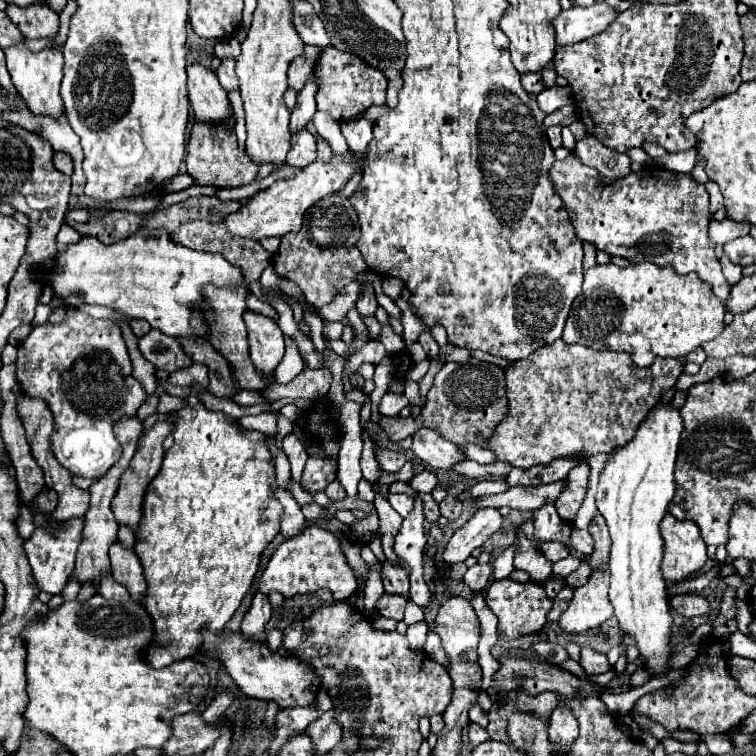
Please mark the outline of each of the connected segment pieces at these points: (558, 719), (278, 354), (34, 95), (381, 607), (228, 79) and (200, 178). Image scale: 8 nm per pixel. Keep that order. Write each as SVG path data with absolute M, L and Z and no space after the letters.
M558 706L550 718L550 742L558 748L570 746L578 738L578 722L572 716L570 708Z
M244 312L244 322L248 328L248 342L250 342L250 358L256 370L264 372L266 378L276 368L276 364L284 356L284 336L278 324L262 314Z
M18 42L16 46L4 48L4 54L6 54L6 66L12 76L12 82L18 88L18 94L28 104L30 112L58 118L64 110L60 98L60 82L62 82L62 68L64 68L62 52L56 48L44 48L40 52L32 52L24 46L24 42Z
M384 592L374 608L380 612L380 616L398 620L398 612L404 612L404 608L406 608L406 598L400 598L400 594L386 594Z
M222 58L222 64L216 70L216 76L220 80L220 84L224 86L224 90L234 90L238 88L238 78L236 78L236 70L234 70L234 58Z
M194 122L188 138L188 154L186 154L186 170L198 186L214 186L214 188L236 188L252 182L258 176L258 166L248 158L244 150L240 150L236 132L224 134L224 130L216 130L216 126L208 126L208 122Z

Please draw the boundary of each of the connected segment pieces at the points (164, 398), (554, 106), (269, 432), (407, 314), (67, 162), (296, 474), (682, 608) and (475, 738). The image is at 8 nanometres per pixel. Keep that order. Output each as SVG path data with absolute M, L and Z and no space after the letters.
M160 394L160 400L158 400L158 412L160 414L168 414L168 412L174 412L174 410L180 410L186 406L186 400L184 398L176 398L176 396L170 396L170 394Z
M552 86L552 88L546 88L538 94L538 106L546 114L550 114L550 112L562 108L562 106L568 106L572 102L574 102L574 98L572 98L572 90L568 86L564 86L564 88Z
M260 414L260 416L242 416L240 418L240 426L248 428L248 430L258 430L264 432L266 436L278 438L278 428L276 428L276 416L274 414Z
M404 310L400 322L402 322L402 326L404 326L406 346L410 346L410 342L416 342L418 336L424 332L424 326L422 326L422 322L412 314L412 310Z
M56 152L52 158L52 164L56 166L56 170L60 170L62 174L72 174L72 160L68 154L64 152Z
M290 433L283 439L283 451L291 466L292 479L301 486L302 472L308 459L305 447L294 434Z
M680 594L680 596L670 596L670 606L684 618L692 616L706 616L708 614L708 600L698 596L698 594Z
M470 724L468 726L468 732L470 732L470 742L474 744L474 746L478 746L480 742L486 742L490 736L488 736L488 732L484 730L484 728L480 728L478 724Z

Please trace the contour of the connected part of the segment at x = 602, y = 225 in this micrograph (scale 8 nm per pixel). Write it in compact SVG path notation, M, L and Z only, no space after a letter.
M572 154L566 156L562 162L554 162L550 168L550 180L554 184L556 194L562 198L564 208L568 210L570 222L576 230L576 236L584 242L594 244L598 250L604 250L610 256L622 256L634 264L652 262L656 266L672 266L676 274L696 272L704 282L712 286L712 292L724 302L730 294L730 284L722 276L720 262L716 260L712 240L708 238L708 224L710 224L710 200L708 192L702 184L696 184L690 174L680 174L666 170L662 166L650 168L650 172L630 172L624 178L618 178L610 184L598 181L596 169L584 166Z

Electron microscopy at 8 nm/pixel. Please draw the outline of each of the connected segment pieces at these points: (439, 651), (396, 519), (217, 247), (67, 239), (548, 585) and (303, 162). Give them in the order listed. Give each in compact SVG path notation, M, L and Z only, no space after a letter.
M430 632L430 634L428 634L424 652L426 652L428 656L432 656L436 662L442 662L444 668L450 666L450 658L448 658L448 654L444 652L444 648L442 648L442 644L440 644L440 636L438 636L436 632Z
M378 482L374 484L374 506L376 506L378 518L380 518L378 534L380 534L382 550L384 550L386 558L390 558L390 562L400 564L400 560L396 556L396 552L394 552L394 538L396 538L396 534L400 530L402 518L392 510L392 506L388 504L388 500L384 500L384 496L380 494L380 484Z
M194 220L194 222L182 224L176 232L170 234L170 238L172 238L172 242L186 246L190 250L224 254L224 258L228 258L228 262L232 262L232 266L240 266L240 272L244 274L244 278L248 278L248 282L256 282L260 278L262 270L266 268L266 264L270 264L270 254L258 242L252 242L250 238L236 238L236 236L228 234L228 230L224 230L224 224Z
M63 223L57 234L56 240L60 246L65 246L70 243L77 243L80 238L81 235L79 235L76 230Z
M551 576L544 582L543 586L546 590L546 594L550 599L554 599L558 592L563 588L563 578L557 576Z
M304 128L292 134L292 150L288 152L286 164L304 168L316 160L316 140L314 136Z

